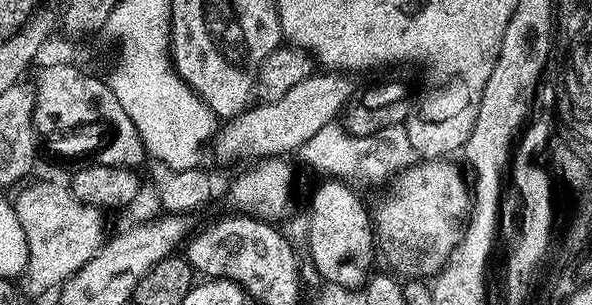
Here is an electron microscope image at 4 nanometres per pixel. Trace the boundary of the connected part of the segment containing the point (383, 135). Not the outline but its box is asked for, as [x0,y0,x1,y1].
[297,122,421,194]

